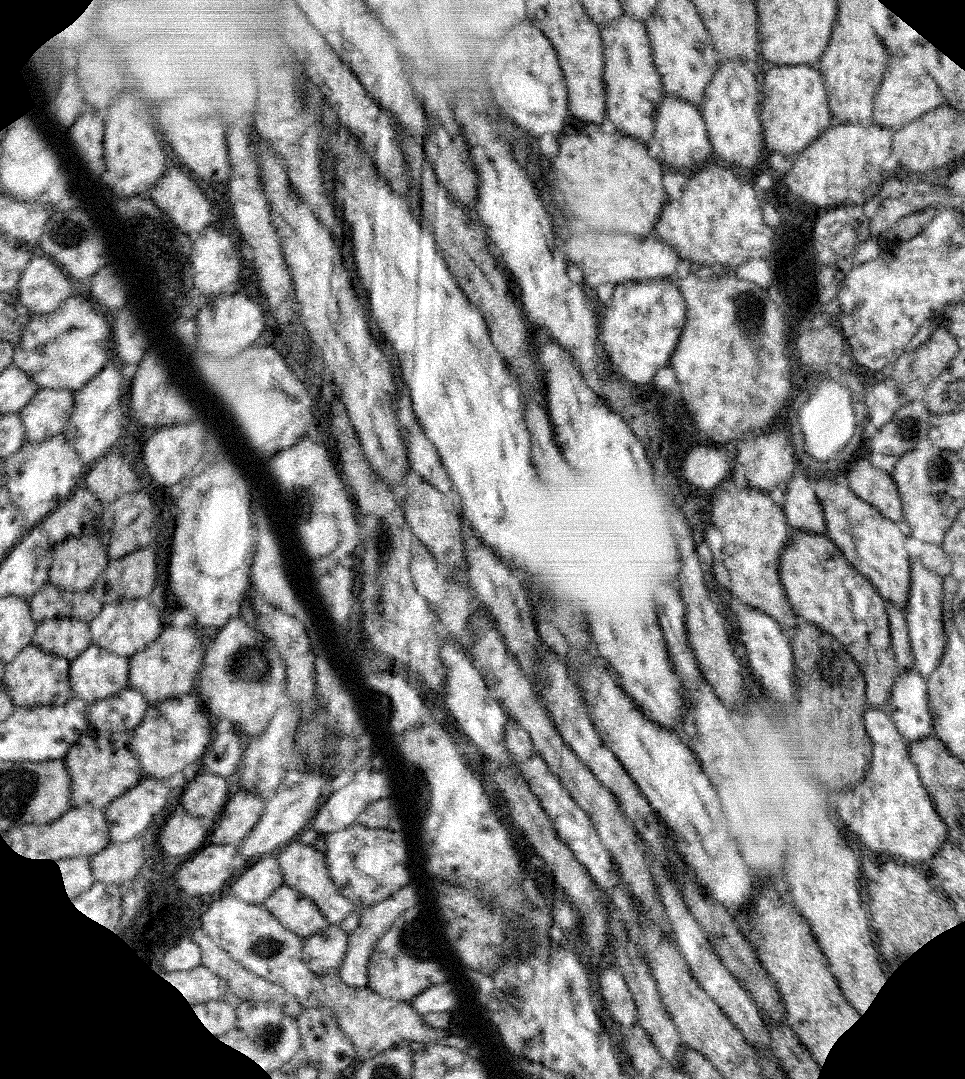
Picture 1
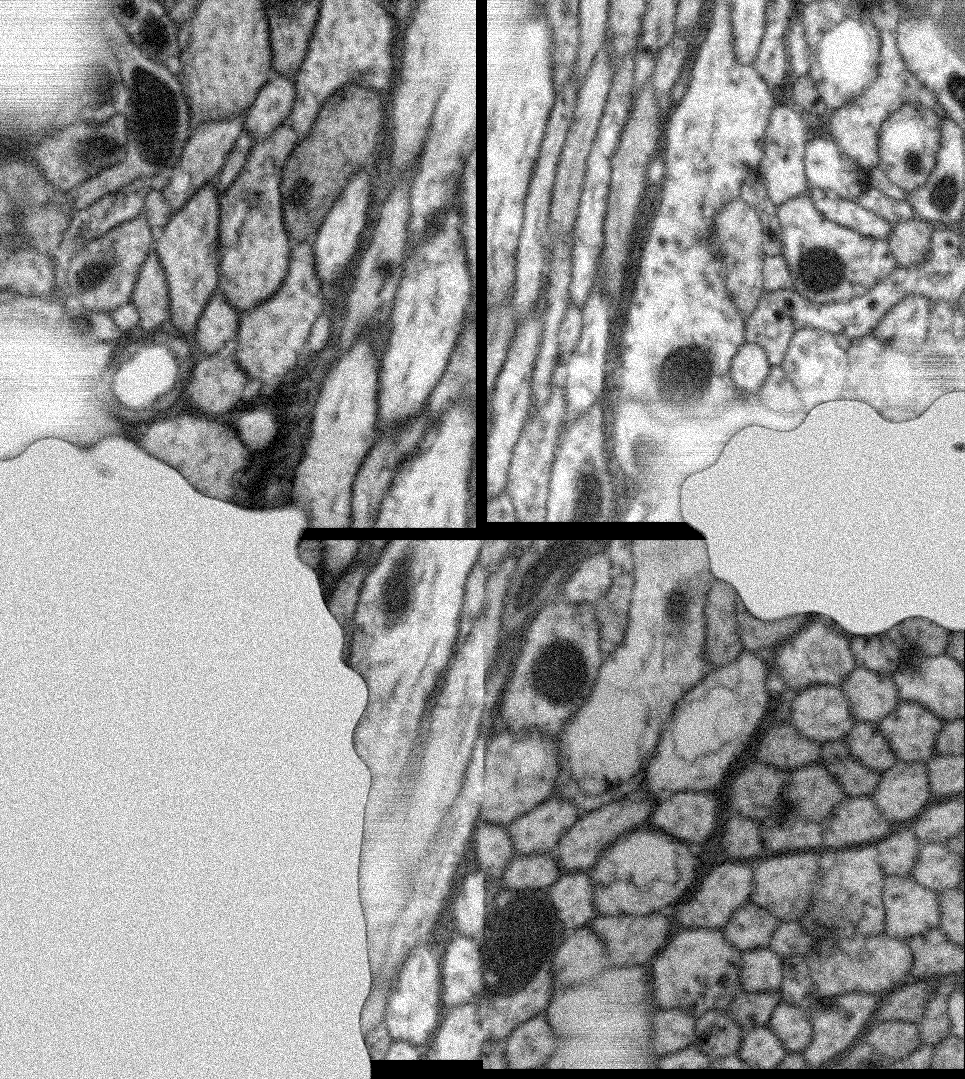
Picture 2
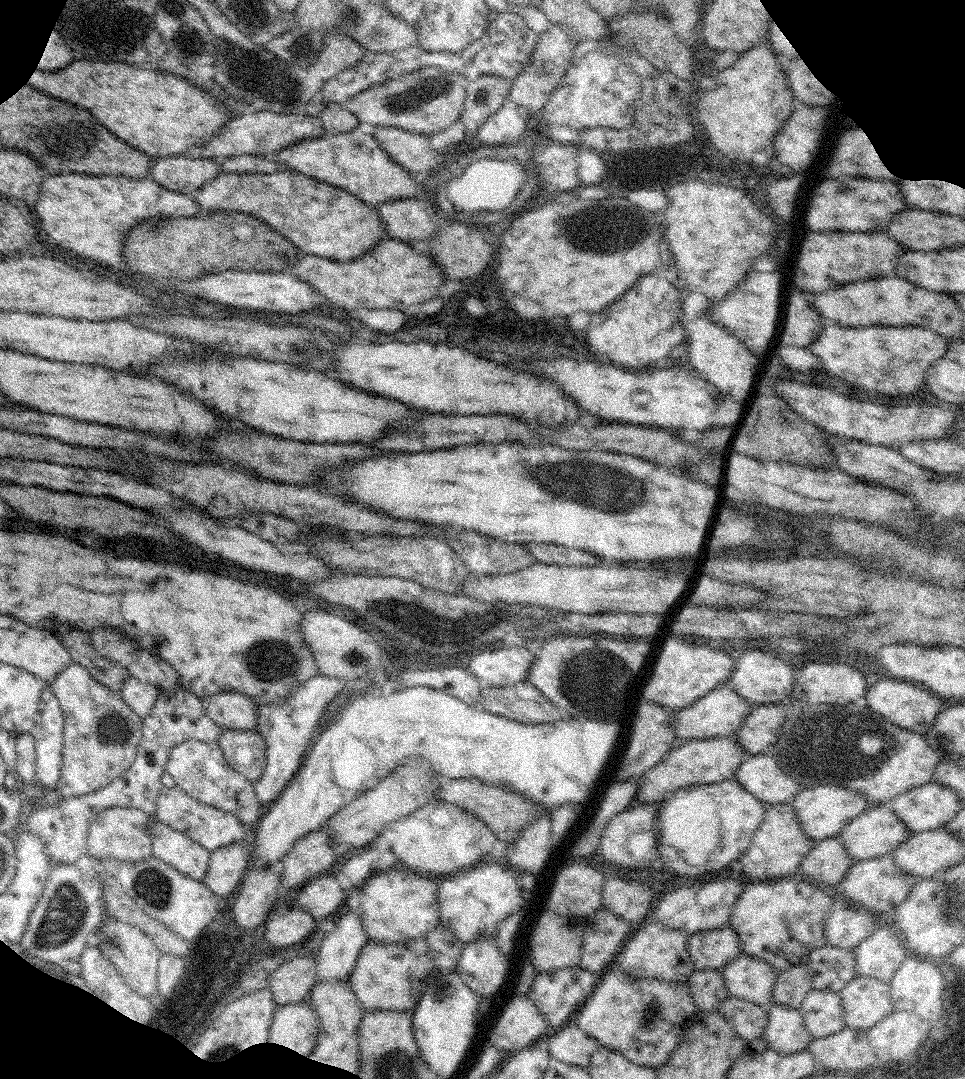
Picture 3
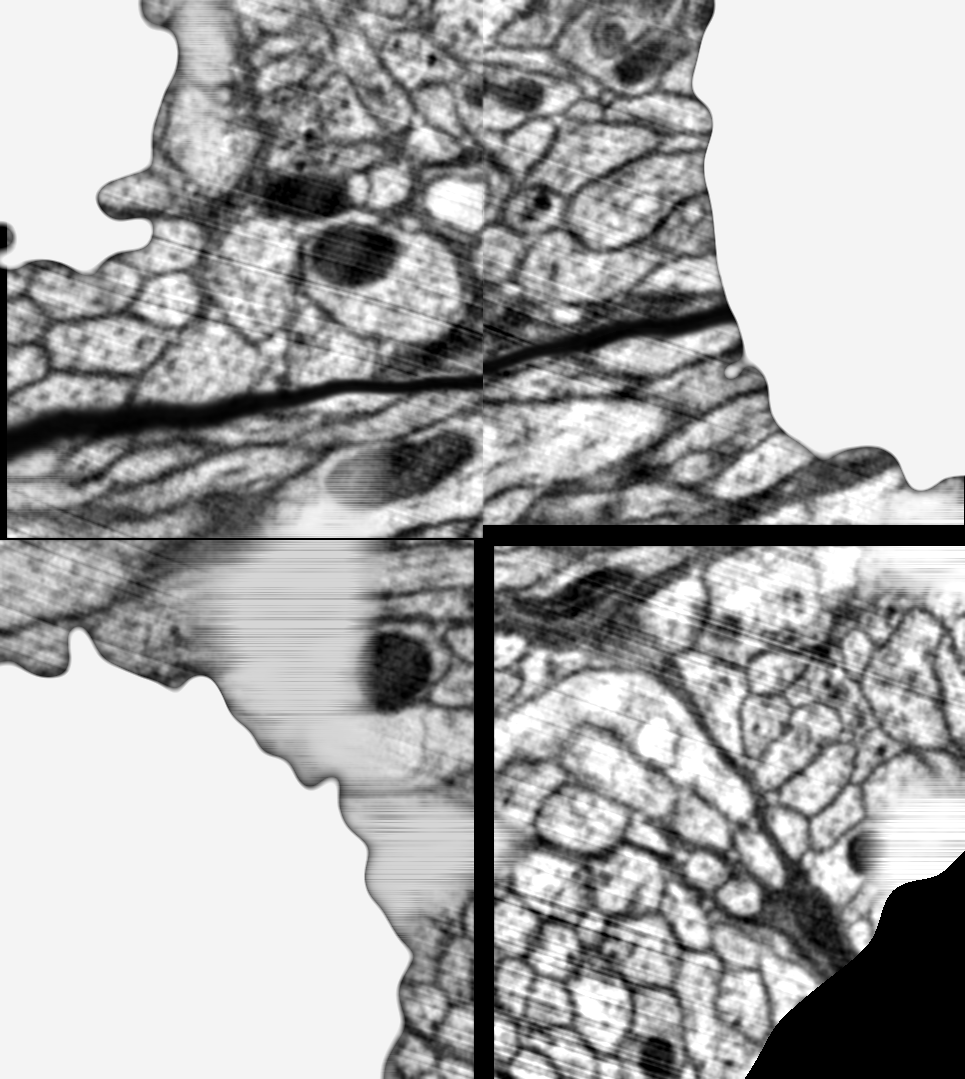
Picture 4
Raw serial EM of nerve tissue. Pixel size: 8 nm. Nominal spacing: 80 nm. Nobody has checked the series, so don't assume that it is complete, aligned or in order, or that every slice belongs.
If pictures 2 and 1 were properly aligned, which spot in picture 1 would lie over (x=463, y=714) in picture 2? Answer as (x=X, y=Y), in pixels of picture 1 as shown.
(x=358, y=381)

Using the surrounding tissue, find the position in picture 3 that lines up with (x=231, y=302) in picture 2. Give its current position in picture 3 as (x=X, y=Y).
(x=392, y=222)

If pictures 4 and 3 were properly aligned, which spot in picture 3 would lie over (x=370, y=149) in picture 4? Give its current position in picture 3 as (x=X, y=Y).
(x=562, y=130)

